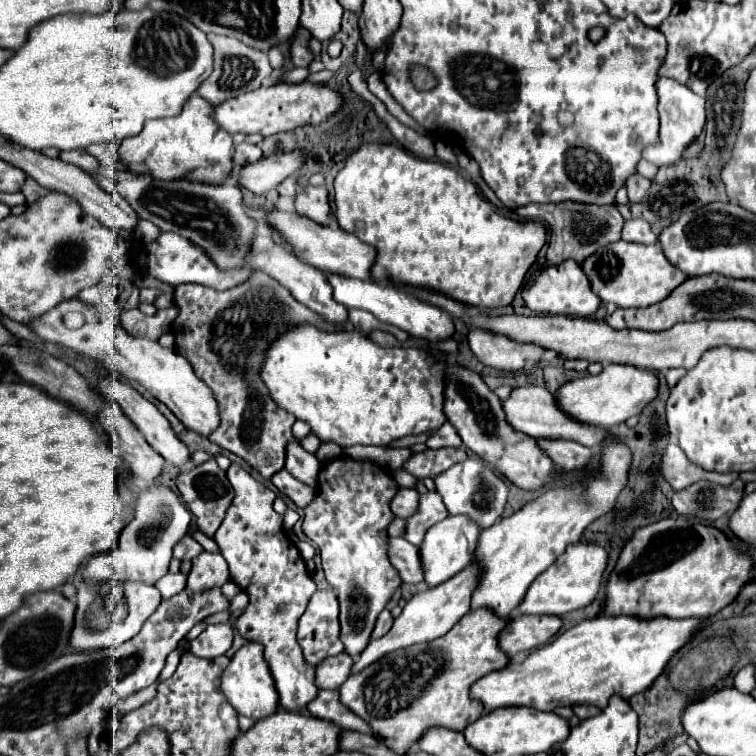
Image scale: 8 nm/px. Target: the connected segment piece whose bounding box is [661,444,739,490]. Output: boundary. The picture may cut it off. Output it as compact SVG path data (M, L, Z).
M669 444L669 448L661 456L661 476L671 484L673 490L683 490L685 486L691 486L699 480L709 480L715 484L729 486L733 480L739 478L737 472L719 474L719 472L707 472L701 466L689 462L689 458L683 454L683 450L677 444Z

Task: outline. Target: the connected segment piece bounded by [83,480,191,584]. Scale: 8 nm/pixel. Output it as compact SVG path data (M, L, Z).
M159 480L147 482L137 494L133 504L133 518L125 524L119 542L105 554L89 558L83 568L83 578L95 580L139 580L155 584L169 570L173 546L187 534L191 512L185 510L175 490Z

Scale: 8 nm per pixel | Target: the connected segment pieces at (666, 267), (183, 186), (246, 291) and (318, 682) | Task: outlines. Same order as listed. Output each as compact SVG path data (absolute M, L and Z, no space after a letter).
M619 240L589 256L583 262L583 270L601 302L617 304L619 308L645 308L657 304L687 280L687 274L665 258L659 242L645 246Z
M101 166L97 172L91 174L91 178L109 194L117 194L119 198L127 200L139 214L139 218L153 222L163 232L175 232L203 246L207 254L211 254L211 258L215 258L215 262L223 266L223 270L231 266L243 266L247 242L251 242L251 234L255 234L259 224L251 216L249 206L245 206L239 186L227 182L205 184L187 178L157 180L149 172L137 174L121 166Z
M255 270L255 278L251 282L237 286L235 290L207 290L207 286L177 286L177 306L181 308L175 324L173 324L173 334L175 334L175 350L185 356L197 374L199 380L203 380L219 406L219 426L209 434L209 440L239 458L243 458L247 464L251 464L263 478L271 478L275 472L279 472L285 466L285 446L289 440L295 440L291 434L293 418L287 414L283 408L271 404L271 398L267 394L267 386L263 386L263 380L259 378L259 366L263 362L263 354L267 346L281 334L281 330L293 326L295 322L309 322L315 320L321 330L341 330L339 324L327 322L323 316L315 314L307 306L301 306L275 282L273 278L267 278L267 274L259 274Z
M337 654L335 658L327 658L327 662L321 662L315 672L315 686L319 690L339 690L341 684L351 674L353 660L349 654Z

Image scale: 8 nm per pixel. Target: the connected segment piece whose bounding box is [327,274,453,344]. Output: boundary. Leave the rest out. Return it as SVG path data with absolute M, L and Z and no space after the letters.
M337 274L327 276L327 282L333 288L333 298L347 306L347 308L363 308L369 310L377 320L381 322L389 322L399 326L401 330L409 332L415 338L427 338L433 344L437 344L439 340L445 340L449 336L453 336L453 322L451 316L445 314L441 308L427 304L421 298L415 298L413 294L407 294L405 290L395 290L393 286L375 286L375 282L369 280L359 280L359 278L343 278Z

